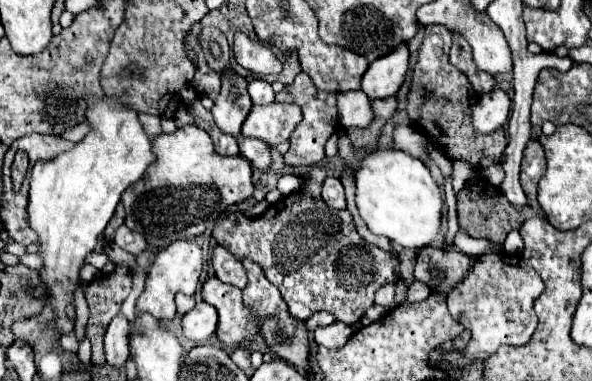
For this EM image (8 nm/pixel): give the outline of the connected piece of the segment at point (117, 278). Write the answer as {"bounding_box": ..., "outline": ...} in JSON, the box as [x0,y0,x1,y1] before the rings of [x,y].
{"bounding_box":[84,266,132,364],"outline":[[[116,266],[116,270],[100,280],[92,280],[84,286],[84,294],[90,306],[90,320],[86,326],[86,336],[92,342],[92,364],[104,364],[102,336],[110,320],[120,312],[122,302],[132,290],[132,270]]]}

